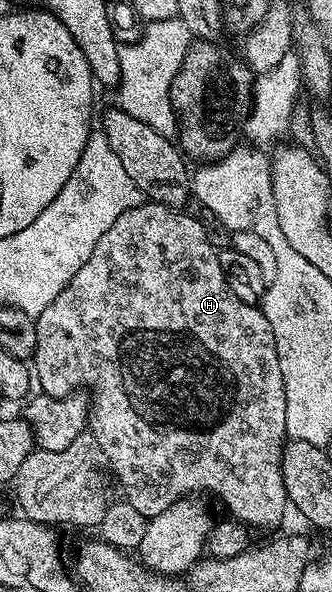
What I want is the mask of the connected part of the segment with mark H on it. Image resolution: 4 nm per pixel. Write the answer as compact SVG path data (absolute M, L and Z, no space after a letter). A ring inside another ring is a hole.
M145 200L141 206L130 208L130 212L122 212L122 216L118 216L118 220L114 220L113 226L102 235L102 240L98 240L98 244L94 244L94 252L90 252L90 260L86 260L86 264L82 264L82 268L78 268L78 272L74 272L74 280L70 280L70 284L66 284L66 288L62 288L62 292L58 292L58 296L54 296L54 301L46 307L46 312L42 312L37 316L36 331L38 332L38 344L36 345L36 353L34 355L34 363L36 362L36 370L34 366L34 378L38 386L40 386L39 389L43 393L55 398L66 398L70 394L83 390L87 391L90 395L90 413L87 429L90 431L92 438L98 440L107 465L111 469L112 466L116 469L116 478L120 481L121 488L124 489L123 497L143 518L150 519L162 512L166 512L166 508L170 508L179 498L191 495L193 492L200 492L196 490L209 490L210 493L217 494L228 505L228 510L232 513L229 515L235 521L243 522L249 528L255 528L255 526L276 526L283 520L284 513L289 513L290 503L286 496L286 484L282 482L282 452L284 451L284 443L288 438L288 429L286 428L286 384L282 384L282 364L278 360L278 348L274 340L274 332L270 328L270 320L266 320L264 311L259 305L243 302L232 291L220 263L217 247L210 244L210 240L206 236L204 223L199 222L193 214L175 206L163 206L160 202L153 202L151 200ZM156 426L160 426L160 434L155 430Z

